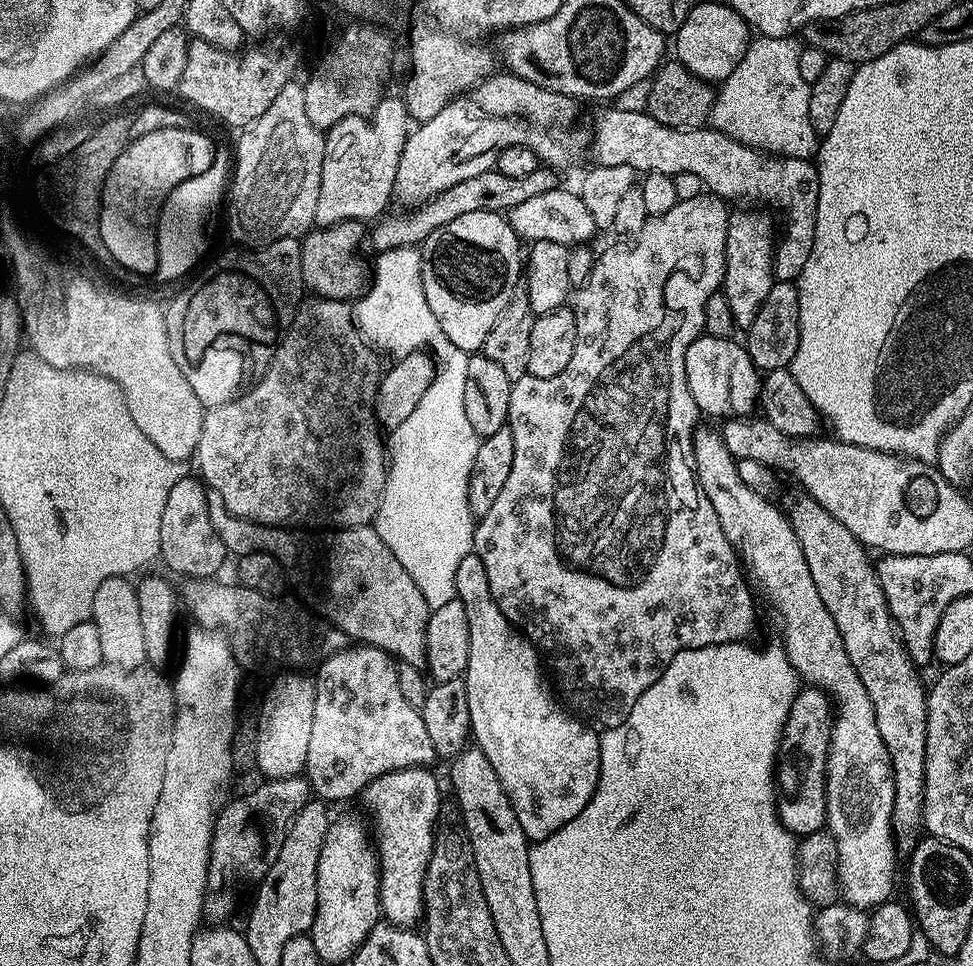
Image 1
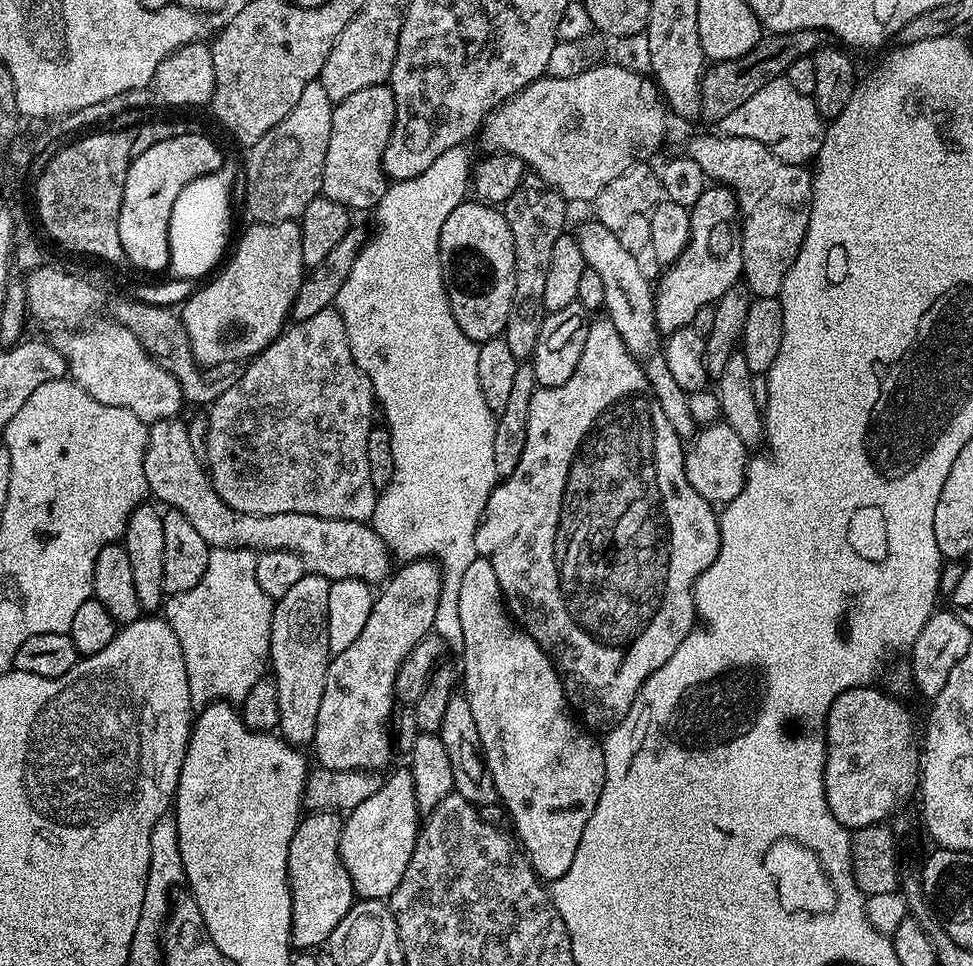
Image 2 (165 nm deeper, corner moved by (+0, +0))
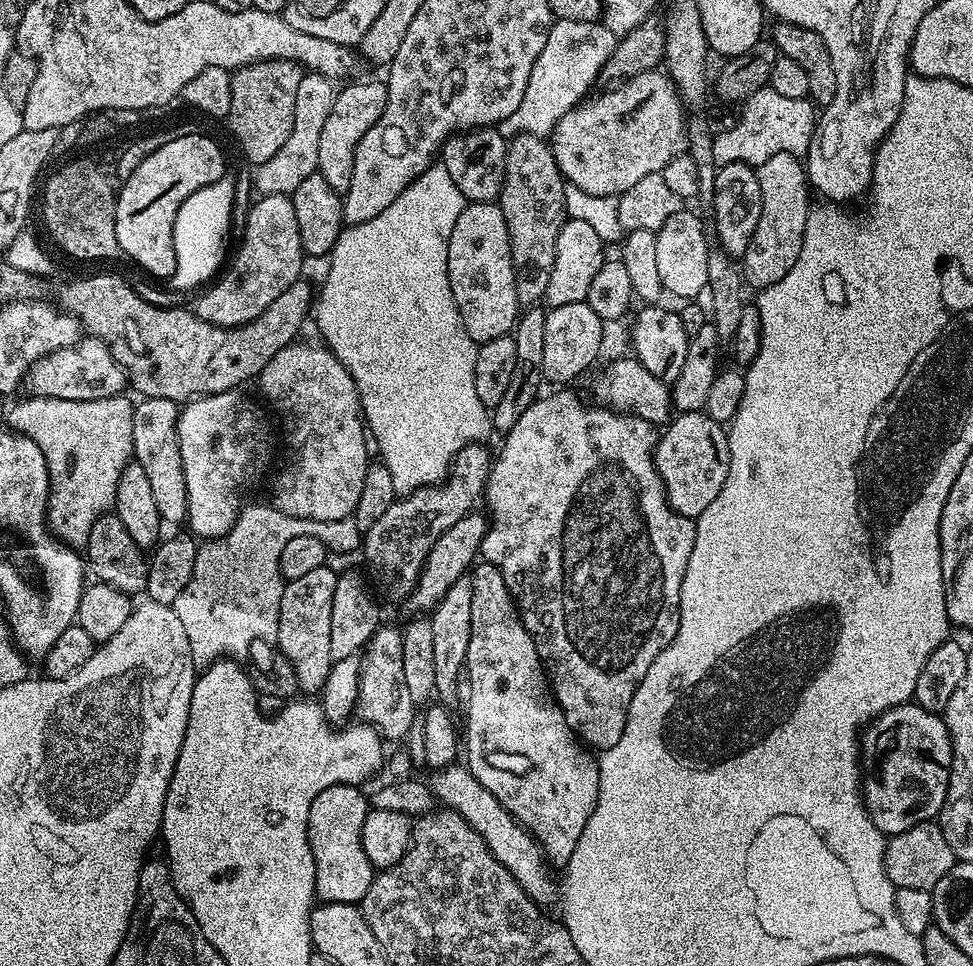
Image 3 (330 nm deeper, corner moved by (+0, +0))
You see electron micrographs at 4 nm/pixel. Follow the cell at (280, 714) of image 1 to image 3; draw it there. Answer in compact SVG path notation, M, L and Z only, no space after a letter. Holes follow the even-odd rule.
M325 566L310 570L303 578L294 578L284 585L275 643L280 644L279 655L290 662L296 675L296 687L304 694L319 693L334 663L330 654L330 610L334 606L337 575L337 569Z

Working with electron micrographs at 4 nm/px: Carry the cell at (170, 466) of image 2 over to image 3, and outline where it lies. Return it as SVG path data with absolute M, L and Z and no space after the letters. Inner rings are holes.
M144 396L141 404L132 410L132 451L135 463L146 470L146 479L154 494L154 503L165 525L185 523L188 514L186 474L182 470L182 454L178 446L176 423L180 417L181 405L170 398Z

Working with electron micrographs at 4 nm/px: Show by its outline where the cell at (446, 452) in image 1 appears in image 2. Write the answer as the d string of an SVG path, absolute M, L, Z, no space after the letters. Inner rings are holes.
M464 144L454 146L450 150L446 150L446 154L442 154L439 158L434 158L433 164L426 170L422 170L422 174L418 174L414 178L406 178L405 180L389 183L386 194L374 209L376 224L380 229L377 230L376 237L373 240L371 237L364 247L360 249L354 266L350 266L350 274L346 278L346 282L342 282L342 290L338 290L334 305L346 326L346 338L350 342L350 354L354 354L354 362L364 371L366 378L370 378L372 389L376 391L376 399L382 412L384 408L384 416L388 419L386 427L392 439L392 449L394 450L394 478L390 478L390 486L382 489L376 497L376 505L374 506L370 527L376 531L378 538L382 538L382 542L388 547L389 553L397 561L407 562L409 560L427 560L431 558L439 564L440 574L444 577L444 581L442 582L442 594L438 598L438 610L434 614L432 632L439 636L449 649L456 648L456 650L463 649L464 647L462 618L458 615L458 590L462 590L462 574L466 574L466 569L470 566L470 562L474 562L478 558L476 555L476 531L480 525L480 519L484 513L486 502L490 498L492 489L498 483L498 477L494 470L496 416L490 410L490 406L486 406L486 398L482 398L482 386L478 386L478 350L480 349L480 344L469 338L462 330L462 326L458 326L458 322L450 310L448 292L444 288L444 279L440 269L440 235L442 234L442 225L445 224L446 218L450 218L450 214L459 204L465 203L467 196L464 195L469 195L470 192L470 165L473 163L474 156L471 156L466 149L467 147ZM404 324L418 324L418 328L416 328L418 332L414 332L416 340L412 340L412 338L410 338L410 342L406 340L406 334L402 332ZM424 324L446 324L448 330L446 330L446 338L442 338L442 340L446 340L448 352L398 352L398 350L402 350L402 346L404 346L404 350L406 350L406 346L410 346L410 350L414 350L414 346L426 344L426 338L420 338L420 336L426 336L426 334L420 332Z

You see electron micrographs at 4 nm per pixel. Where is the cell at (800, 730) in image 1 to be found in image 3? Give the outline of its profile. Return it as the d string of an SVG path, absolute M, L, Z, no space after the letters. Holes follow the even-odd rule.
M915 702L887 708L863 729L860 738L862 761L862 795L868 817L885 837L891 838L940 815L948 793L948 779L952 769L952 736L937 713L928 712Z

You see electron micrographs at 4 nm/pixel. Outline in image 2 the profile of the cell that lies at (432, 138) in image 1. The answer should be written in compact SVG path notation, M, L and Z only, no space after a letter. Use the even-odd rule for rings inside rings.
M615 62L593 63L576 76L545 74L530 82L484 119L478 141L485 153L505 152L517 156L565 200L592 202L609 182L614 182L614 178L622 174L622 170L630 170L630 166L653 159L651 156L659 150L664 140L664 112L666 116L664 97L655 79L623 69Z

